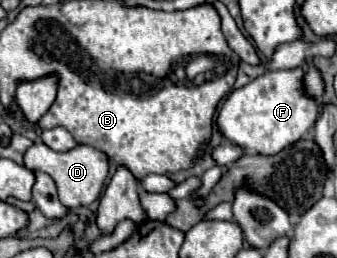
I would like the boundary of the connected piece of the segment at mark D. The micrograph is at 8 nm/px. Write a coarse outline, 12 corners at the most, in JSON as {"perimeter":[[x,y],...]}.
{"perimeter":[[37,141],[25,167],[57,183],[69,209],[91,205],[109,175],[91,145],[57,153]]}

